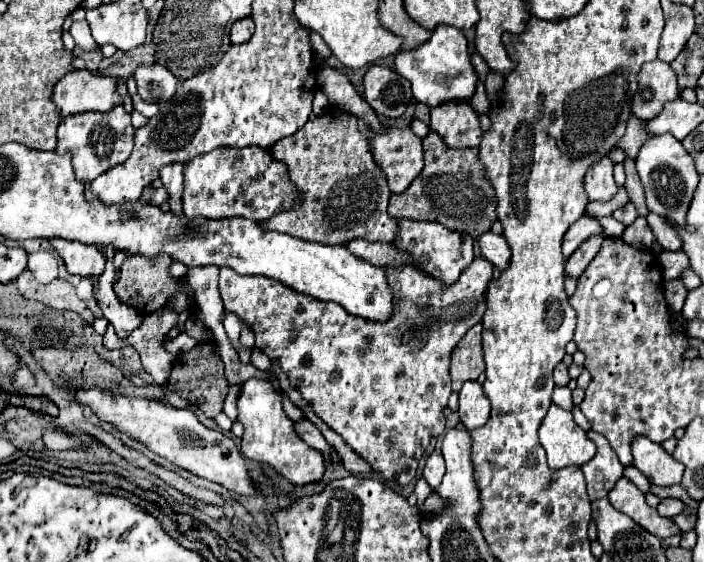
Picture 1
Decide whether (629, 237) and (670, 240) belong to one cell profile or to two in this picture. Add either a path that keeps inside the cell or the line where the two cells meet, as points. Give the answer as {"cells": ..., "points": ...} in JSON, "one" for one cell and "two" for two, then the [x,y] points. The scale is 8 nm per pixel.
{"cells":"two","points":[[646,218],[647,222],[649,223],[649,226],[651,227],[651,230],[653,231],[653,234],[655,235],[656,240]]}

